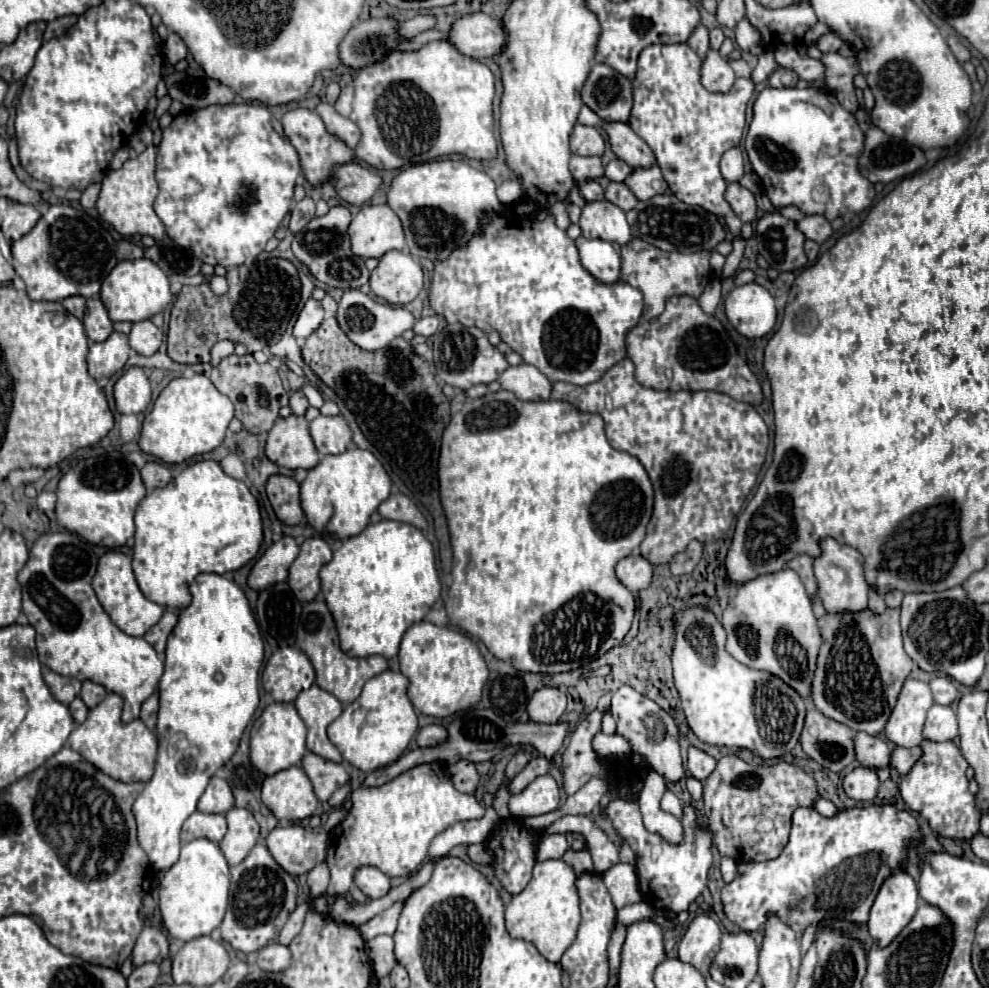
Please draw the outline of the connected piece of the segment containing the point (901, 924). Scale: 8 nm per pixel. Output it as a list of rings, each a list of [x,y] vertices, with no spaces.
[[[897,871],[881,885],[869,913],[869,935],[879,947],[887,947],[913,919],[919,907],[917,885],[907,871]]]

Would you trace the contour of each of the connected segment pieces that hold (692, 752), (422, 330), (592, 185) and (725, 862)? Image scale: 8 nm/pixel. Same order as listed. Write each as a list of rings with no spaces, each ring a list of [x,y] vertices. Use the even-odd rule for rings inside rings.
[[[691,747],[691,749],[689,749],[689,763],[687,763],[687,767],[689,767],[689,771],[691,771],[691,775],[693,775],[695,779],[705,781],[705,779],[715,771],[717,761],[715,761],[713,757],[709,757],[707,753]]]
[[[433,315],[433,317],[421,317],[421,319],[415,323],[415,327],[413,327],[413,331],[415,331],[417,335],[425,335],[425,337],[435,335],[437,329],[439,329],[439,317],[437,317],[437,315]]]
[[[585,181],[583,185],[579,185],[579,193],[589,203],[591,201],[601,201],[603,195],[605,195],[605,191],[601,189],[601,185],[597,181]]]
[[[721,857],[721,873],[723,873],[723,881],[729,883],[737,873],[737,863],[731,857]]]

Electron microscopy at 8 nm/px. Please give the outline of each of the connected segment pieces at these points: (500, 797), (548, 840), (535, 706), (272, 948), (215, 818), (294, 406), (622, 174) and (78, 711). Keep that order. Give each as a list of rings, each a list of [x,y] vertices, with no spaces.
[[[501,787],[495,795],[493,795],[493,809],[497,811],[497,815],[501,815],[501,817],[509,817],[511,813],[509,813],[509,807],[507,807],[507,801],[509,801],[509,793],[507,793],[507,789],[505,787]]]
[[[543,835],[537,845],[537,861],[561,859],[567,849],[569,849],[569,843],[567,843],[565,835],[549,835],[549,837]]]
[[[543,687],[535,691],[527,705],[529,719],[535,723],[557,723],[567,711],[567,695],[555,687]]]
[[[269,943],[261,951],[257,951],[257,965],[265,971],[283,971],[289,967],[291,953],[287,947],[279,943]]]
[[[195,811],[185,823],[181,831],[181,841],[193,841],[199,837],[205,837],[213,843],[219,843],[227,833],[227,821],[225,815],[213,815],[213,813],[201,813]]]
[[[293,391],[291,393],[291,399],[289,399],[289,407],[295,415],[305,415],[307,407],[309,407],[309,401],[307,397],[303,395],[303,391]]]
[[[613,159],[607,167],[605,167],[605,177],[609,181],[623,181],[633,169],[629,165],[625,165],[625,161],[621,159]]]
[[[75,697],[75,699],[69,703],[69,709],[71,709],[73,721],[75,721],[77,725],[81,725],[81,723],[85,721],[87,713],[89,713],[89,709],[87,709],[87,705],[83,703],[83,699],[81,699],[81,697]]]

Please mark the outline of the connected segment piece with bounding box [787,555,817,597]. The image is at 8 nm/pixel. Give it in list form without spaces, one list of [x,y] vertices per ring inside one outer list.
[[[797,555],[793,561],[789,561],[787,567],[793,569],[801,577],[809,597],[815,597],[817,595],[817,579],[815,579],[815,573],[813,573],[813,559],[807,557],[807,555]]]

